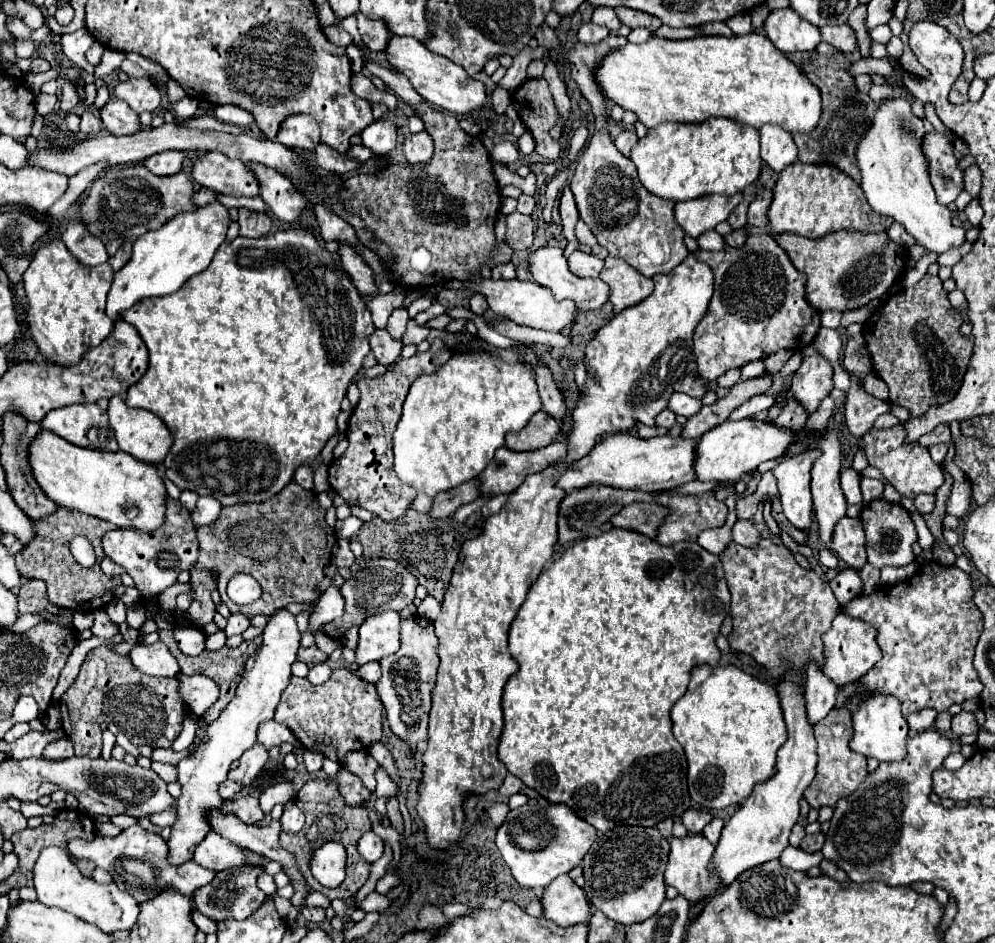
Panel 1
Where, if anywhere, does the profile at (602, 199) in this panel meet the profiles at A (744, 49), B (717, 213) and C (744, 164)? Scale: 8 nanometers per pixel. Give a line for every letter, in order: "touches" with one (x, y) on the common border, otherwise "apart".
A: touches (596, 69)
B: touches (676, 221)
C: touches (645, 186)

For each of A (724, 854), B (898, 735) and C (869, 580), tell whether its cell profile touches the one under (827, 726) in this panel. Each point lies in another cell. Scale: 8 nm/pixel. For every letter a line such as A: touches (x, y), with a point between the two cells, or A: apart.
A: touches (817, 760)
B: touches (851, 738)
C: apart

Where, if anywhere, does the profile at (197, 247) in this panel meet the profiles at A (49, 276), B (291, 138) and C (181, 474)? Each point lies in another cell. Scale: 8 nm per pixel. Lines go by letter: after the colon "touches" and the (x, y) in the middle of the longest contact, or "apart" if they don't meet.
A: touches (106, 297)
B: apart
C: touches (179, 288)

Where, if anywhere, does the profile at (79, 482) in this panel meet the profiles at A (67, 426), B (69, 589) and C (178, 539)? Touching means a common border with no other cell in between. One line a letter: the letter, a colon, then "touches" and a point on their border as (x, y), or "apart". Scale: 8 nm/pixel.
A: touches (75, 444)
B: touches (90, 514)
C: touches (154, 529)

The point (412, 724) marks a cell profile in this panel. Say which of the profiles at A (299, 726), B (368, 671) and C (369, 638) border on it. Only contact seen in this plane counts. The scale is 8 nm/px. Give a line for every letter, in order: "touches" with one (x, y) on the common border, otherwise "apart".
A: touches (380, 700)
B: touches (381, 672)
C: touches (400, 642)

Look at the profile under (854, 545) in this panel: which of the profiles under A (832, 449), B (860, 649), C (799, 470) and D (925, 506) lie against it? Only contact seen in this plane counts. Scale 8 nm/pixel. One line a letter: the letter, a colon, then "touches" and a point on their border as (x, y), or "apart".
A: touches (834, 529)
B: apart
C: apart
D: apart

